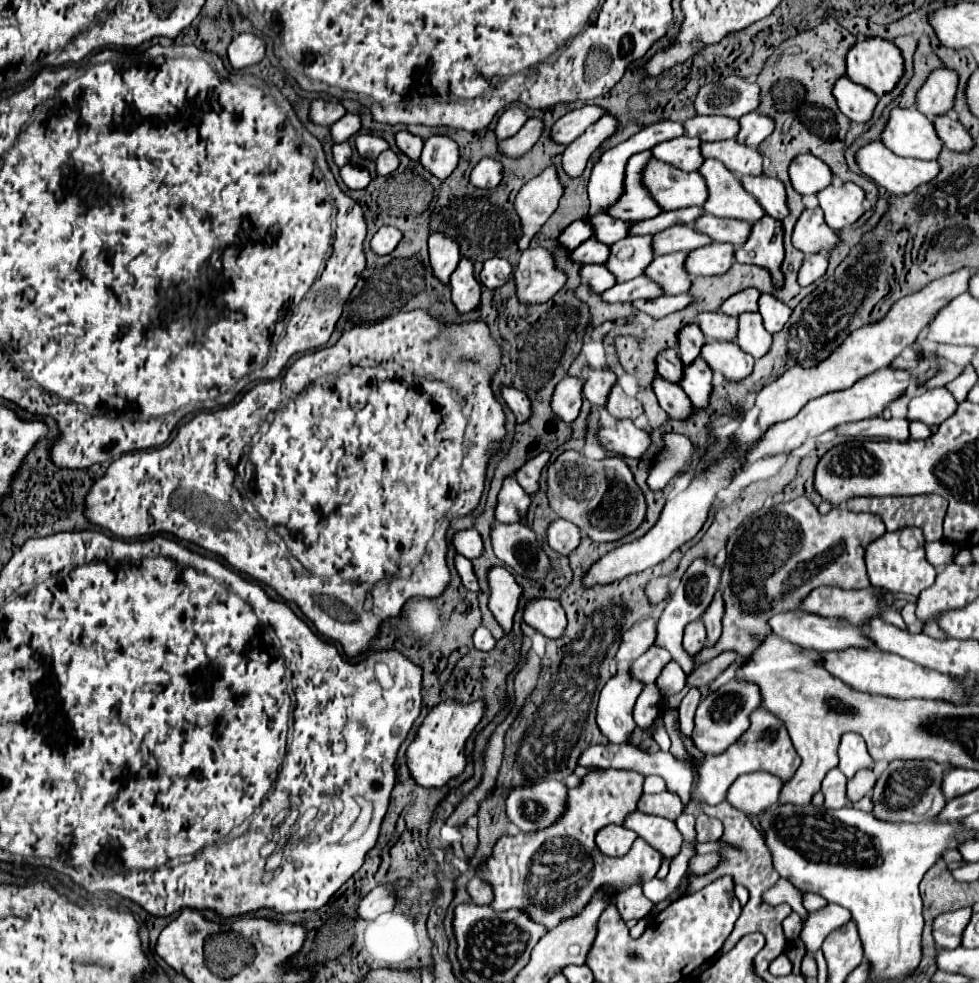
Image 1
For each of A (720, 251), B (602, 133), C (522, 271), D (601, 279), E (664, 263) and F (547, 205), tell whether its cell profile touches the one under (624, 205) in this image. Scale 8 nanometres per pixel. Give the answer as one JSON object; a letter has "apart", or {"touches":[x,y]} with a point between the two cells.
{"A":"apart","B":"apart","C":"apart","D":"apart","E":"apart","F":"apart"}

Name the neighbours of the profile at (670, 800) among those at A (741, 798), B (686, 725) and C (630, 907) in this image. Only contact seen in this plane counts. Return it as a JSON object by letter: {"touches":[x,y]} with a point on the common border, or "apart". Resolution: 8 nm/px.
{"A":"apart","B":"apart","C":"apart"}

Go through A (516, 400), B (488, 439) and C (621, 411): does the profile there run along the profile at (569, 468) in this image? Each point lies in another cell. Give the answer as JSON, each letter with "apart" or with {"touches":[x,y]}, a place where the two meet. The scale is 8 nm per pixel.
{"A":"apart","B":"apart","C":"apart"}

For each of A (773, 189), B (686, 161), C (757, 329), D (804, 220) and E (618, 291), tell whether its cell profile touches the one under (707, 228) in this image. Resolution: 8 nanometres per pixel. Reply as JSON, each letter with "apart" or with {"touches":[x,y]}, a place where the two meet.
{"A":"apart","B":"apart","C":"apart","D":"apart","E":"apart"}

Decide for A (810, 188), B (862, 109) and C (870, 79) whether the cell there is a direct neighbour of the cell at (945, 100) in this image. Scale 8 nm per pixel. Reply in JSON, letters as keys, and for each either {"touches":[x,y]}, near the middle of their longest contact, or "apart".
{"A":"apart","B":"apart","C":"apart"}

